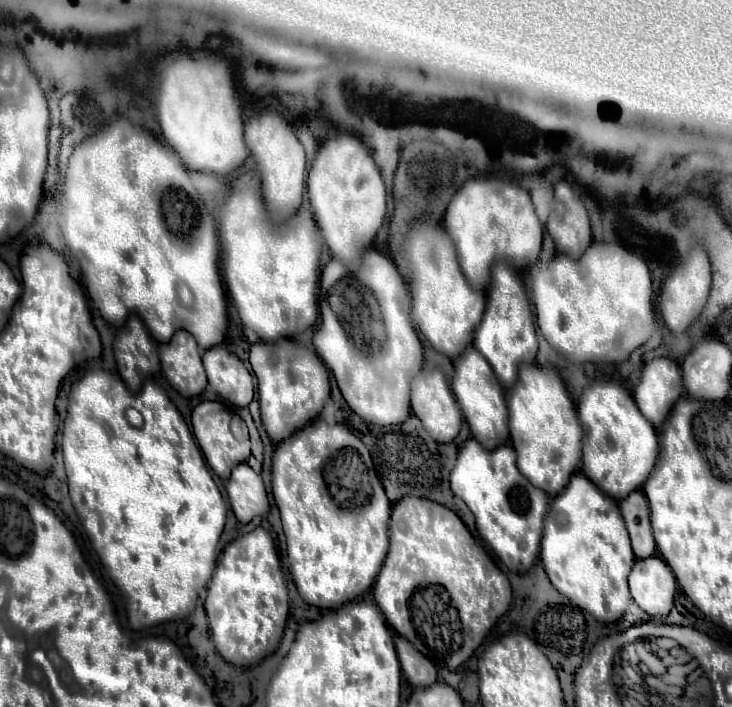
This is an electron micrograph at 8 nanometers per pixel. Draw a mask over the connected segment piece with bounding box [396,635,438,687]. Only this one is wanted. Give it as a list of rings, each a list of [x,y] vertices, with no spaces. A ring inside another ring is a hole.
[[[396,635],[396,653],[402,665],[402,673],[412,687],[428,687],[438,681],[436,667],[424,655],[420,655],[412,643],[408,643],[398,635]]]

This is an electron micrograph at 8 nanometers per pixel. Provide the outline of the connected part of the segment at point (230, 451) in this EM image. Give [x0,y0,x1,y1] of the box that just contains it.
[192,401,252,481]

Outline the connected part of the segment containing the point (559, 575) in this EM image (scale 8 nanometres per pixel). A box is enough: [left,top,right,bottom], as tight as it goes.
[540,473,634,623]

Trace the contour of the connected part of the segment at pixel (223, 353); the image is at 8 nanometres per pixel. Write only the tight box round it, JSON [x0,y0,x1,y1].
[202,347,254,407]

